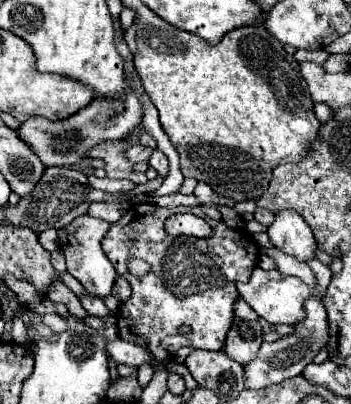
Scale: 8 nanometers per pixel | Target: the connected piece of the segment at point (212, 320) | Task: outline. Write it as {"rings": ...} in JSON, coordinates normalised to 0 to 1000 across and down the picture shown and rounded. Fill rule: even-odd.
{"rings":[[[373,505],[345,545],[322,550],[305,584],[293,589],[293,624],[311,639],[311,649],[328,658],[328,668],[368,693],[379,728],[362,748],[350,748],[339,757],[333,772],[333,807],[339,807],[339,832],[350,842],[385,847],[407,861],[419,861],[447,891],[476,896],[499,881],[499,871],[521,856],[544,856],[544,861],[584,861],[584,866],[630,866],[641,851],[641,832],[664,802],[664,762],[670,748],[681,738],[681,723],[670,713],[675,698],[698,698],[709,693],[715,673],[732,663],[738,653],[738,609],[721,594],[721,584],[698,569],[675,569],[675,564],[652,564],[635,545],[607,545],[590,530],[567,530],[601,564],[607,564],[607,584],[595,589],[538,589],[538,584],[510,584],[510,589],[487,589],[470,574],[470,545],[493,530],[510,525],[550,525],[556,515],[459,515],[442,505]],[[504,634],[521,634],[521,644],[510,644],[510,653],[499,649]],[[379,639],[402,639],[413,644],[430,668],[390,688],[362,668],[362,649]],[[510,807],[538,807],[538,827],[510,827],[504,812]]]}

